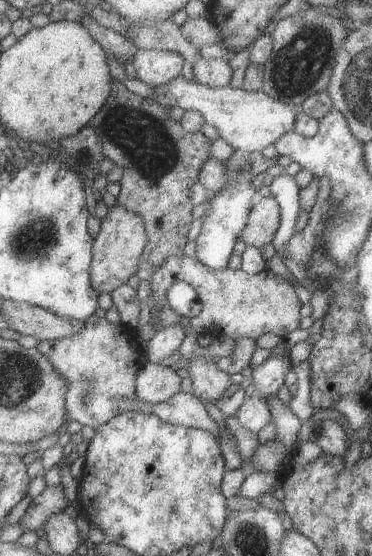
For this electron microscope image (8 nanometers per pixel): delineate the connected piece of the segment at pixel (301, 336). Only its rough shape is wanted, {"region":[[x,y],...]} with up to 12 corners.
{"region":[[297,329],[271,350],[261,365],[252,366],[256,394],[275,398],[293,368],[286,352],[303,340],[308,330]]}

